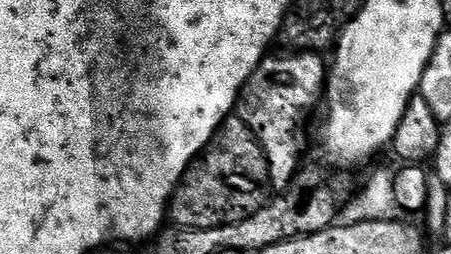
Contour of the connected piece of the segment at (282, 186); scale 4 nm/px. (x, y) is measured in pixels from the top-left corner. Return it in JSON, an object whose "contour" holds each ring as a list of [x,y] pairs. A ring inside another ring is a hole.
{"contour":[[[313,51],[285,53],[283,57],[268,54],[239,93],[237,115],[251,128],[265,151],[274,190],[286,190],[301,167],[299,156],[303,145],[299,142],[298,129],[307,113],[313,112],[318,103],[320,106],[326,90],[327,65],[320,57]]]}

